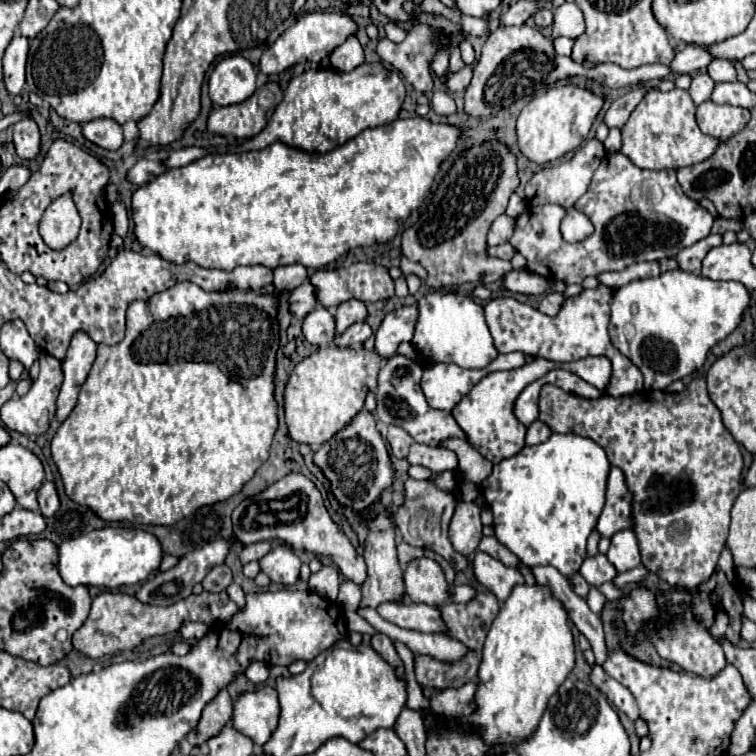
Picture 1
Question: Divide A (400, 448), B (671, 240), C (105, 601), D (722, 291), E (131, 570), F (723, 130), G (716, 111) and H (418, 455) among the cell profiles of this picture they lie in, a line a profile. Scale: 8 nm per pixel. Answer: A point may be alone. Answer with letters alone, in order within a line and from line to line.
A
B
C
D
E
F G
H

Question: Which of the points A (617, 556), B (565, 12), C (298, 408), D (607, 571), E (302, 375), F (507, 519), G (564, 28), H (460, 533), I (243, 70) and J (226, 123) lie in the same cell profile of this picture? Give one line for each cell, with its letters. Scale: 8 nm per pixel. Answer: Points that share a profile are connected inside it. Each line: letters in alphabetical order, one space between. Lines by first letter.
A
B G
C E
D
F
H
I
J

